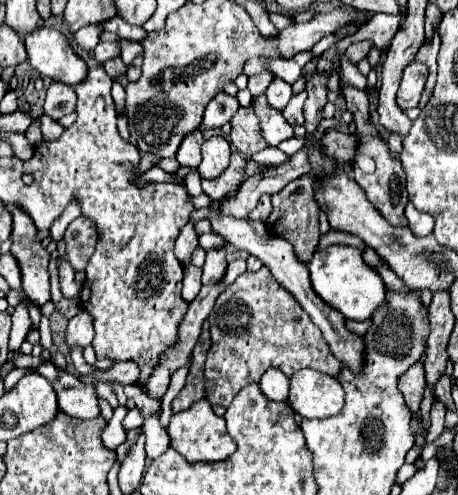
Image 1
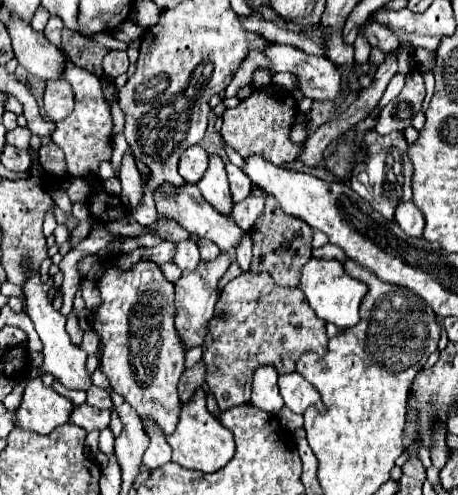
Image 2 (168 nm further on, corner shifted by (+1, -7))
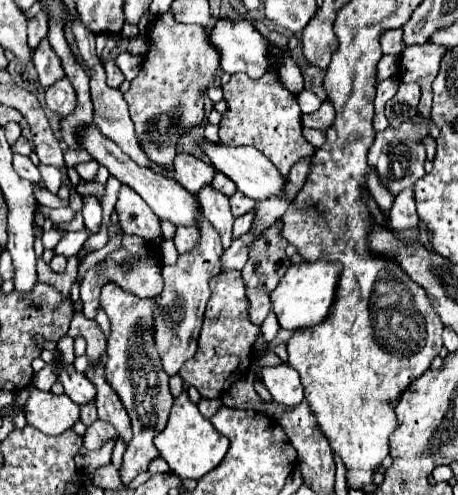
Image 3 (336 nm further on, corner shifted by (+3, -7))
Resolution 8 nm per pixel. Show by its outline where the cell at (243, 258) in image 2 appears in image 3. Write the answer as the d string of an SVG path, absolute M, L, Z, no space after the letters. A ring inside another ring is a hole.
M247 213L247 215L243 215L243 217L237 217L237 219L235 219L235 225L233 225L233 239L243 237L243 233L249 231L251 223L253 223L253 215L251 215L251 213Z

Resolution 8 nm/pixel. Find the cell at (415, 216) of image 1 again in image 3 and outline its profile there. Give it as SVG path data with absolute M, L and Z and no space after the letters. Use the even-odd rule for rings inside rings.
M407 189L407 191L401 191L395 201L393 201L393 207L389 211L389 217L387 217L387 223L389 227L395 231L405 231L405 229L415 229L419 225L419 215L417 215L417 209L415 209L415 197L413 197L413 189Z

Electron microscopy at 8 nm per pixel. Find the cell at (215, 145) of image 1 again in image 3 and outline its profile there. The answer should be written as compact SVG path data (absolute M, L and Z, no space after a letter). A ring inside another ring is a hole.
M211 183L203 187L203 191L199 191L199 203L201 203L201 211L203 217L219 231L223 247L227 249L231 245L231 227L233 227L233 215L231 215L231 207L229 207L229 197L223 195L221 191L217 191Z

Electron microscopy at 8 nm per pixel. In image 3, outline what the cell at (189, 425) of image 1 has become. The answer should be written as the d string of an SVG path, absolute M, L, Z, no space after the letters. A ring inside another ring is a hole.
M183 391L171 407L167 427L155 437L155 447L159 449L161 457L169 463L171 471L175 471L181 479L201 479L205 473L209 473L223 461L229 449L229 439L223 437L213 427L213 423L199 413L197 405L189 401L187 391Z

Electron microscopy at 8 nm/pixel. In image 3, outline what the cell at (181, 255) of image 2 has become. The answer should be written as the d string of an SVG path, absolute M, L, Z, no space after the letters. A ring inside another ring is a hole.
M165 239L165 243L159 247L159 257L161 257L161 263L163 263L163 265L177 263L177 259L179 259L179 251L177 251L173 239Z

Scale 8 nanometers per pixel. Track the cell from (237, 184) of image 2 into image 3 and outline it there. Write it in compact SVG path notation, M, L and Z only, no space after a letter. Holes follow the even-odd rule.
M217 171L217 173L215 173L215 177L213 177L213 185L215 185L215 189L217 189L217 191L223 191L225 195L233 195L233 193L237 191L235 183L233 183L227 175L221 175L219 171Z

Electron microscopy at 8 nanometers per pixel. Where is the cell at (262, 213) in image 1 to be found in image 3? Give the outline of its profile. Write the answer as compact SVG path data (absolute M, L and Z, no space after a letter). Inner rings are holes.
M237 191L235 195L231 195L231 211L233 211L233 217L241 217L249 211L255 209L255 201L253 199L247 199L241 191Z

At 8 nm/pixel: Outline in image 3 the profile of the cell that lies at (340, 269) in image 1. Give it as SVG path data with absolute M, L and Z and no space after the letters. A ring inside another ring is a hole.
M317 259L313 263L303 261L297 265L291 265L285 277L281 279L279 287L271 293L273 313L277 315L279 325L283 329L303 329L303 327L313 327L313 325L323 323L323 319L327 319L335 303L339 275L341 275L341 265L325 261L325 259Z

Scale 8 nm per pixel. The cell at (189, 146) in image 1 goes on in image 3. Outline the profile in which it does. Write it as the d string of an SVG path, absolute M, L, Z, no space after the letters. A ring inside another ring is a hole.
M179 153L175 157L175 167L173 167L173 177L179 179L179 183L183 183L183 187L187 187L189 191L197 191L211 183L215 175L215 169L211 163L201 161L195 155L189 153Z

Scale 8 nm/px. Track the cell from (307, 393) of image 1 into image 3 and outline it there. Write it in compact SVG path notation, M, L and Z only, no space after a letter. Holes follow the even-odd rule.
M281 363L277 367L263 367L261 383L277 403L295 407L303 401L303 383L299 379L299 373L287 363Z

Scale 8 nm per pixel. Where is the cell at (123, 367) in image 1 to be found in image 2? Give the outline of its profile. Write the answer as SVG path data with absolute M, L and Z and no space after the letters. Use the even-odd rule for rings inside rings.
M93 385L93 389L89 389L89 393L87 393L87 403L89 403L91 407L97 407L97 409L111 409L111 407L113 407L109 393L107 393L105 389L95 387L95 385Z

